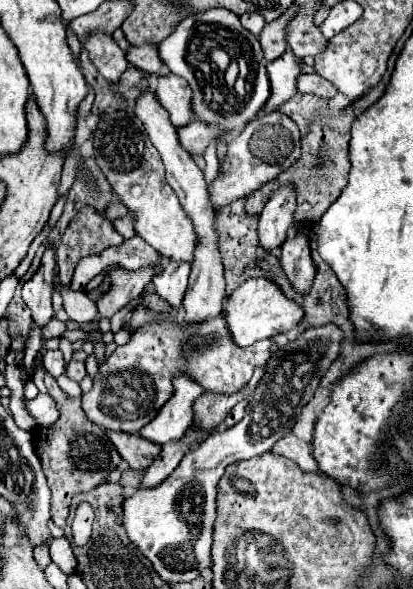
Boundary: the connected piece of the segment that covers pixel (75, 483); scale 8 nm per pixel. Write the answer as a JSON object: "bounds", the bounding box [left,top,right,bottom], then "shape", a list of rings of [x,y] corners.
{"bounds":[33,374,121,528],"shape":[[[45,374],[45,386],[49,394],[55,398],[61,416],[51,428],[37,426],[33,430],[33,438],[35,438],[37,456],[43,466],[43,474],[47,478],[47,484],[53,496],[53,502],[51,502],[53,522],[59,528],[65,528],[71,498],[75,494],[97,488],[109,476],[109,472],[113,472],[119,466],[121,456],[117,456],[117,450],[113,448],[113,444],[105,440],[105,432],[85,416],[85,412],[81,410],[79,398],[67,398],[63,390],[57,386],[57,380],[49,374]]]}

